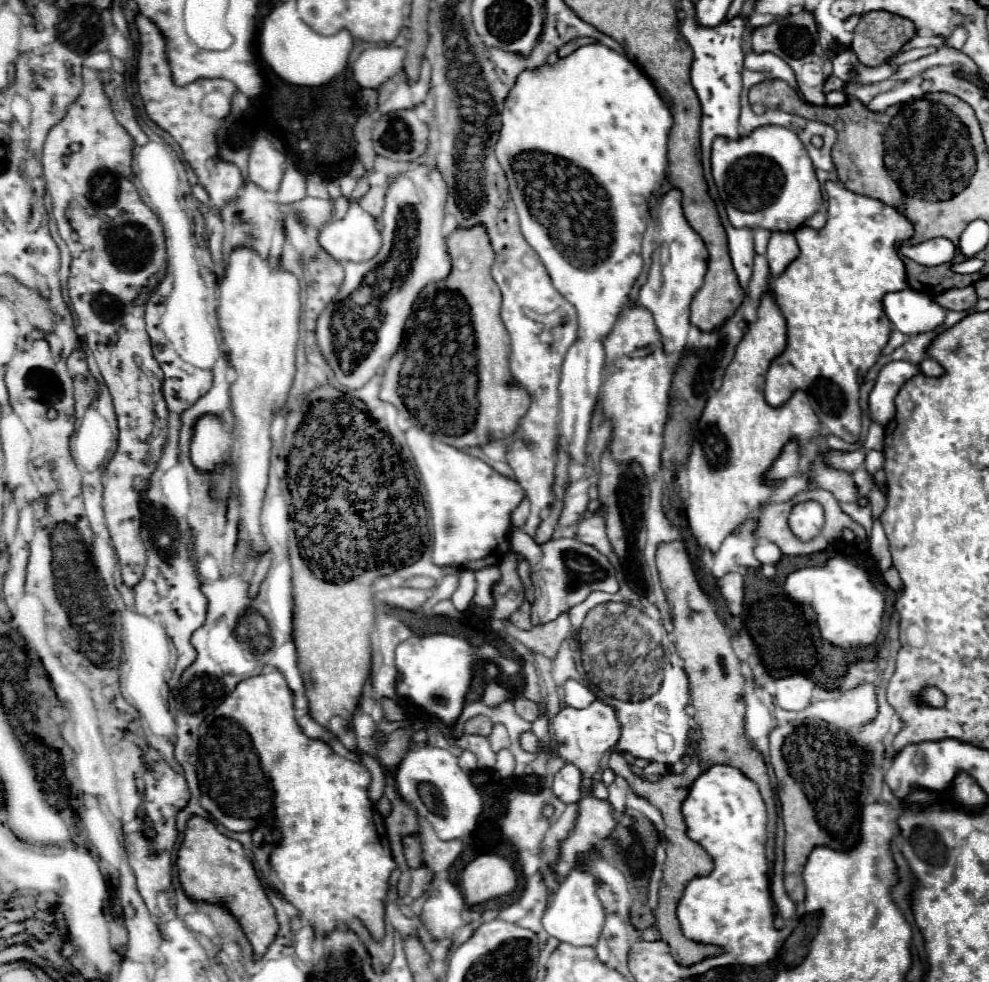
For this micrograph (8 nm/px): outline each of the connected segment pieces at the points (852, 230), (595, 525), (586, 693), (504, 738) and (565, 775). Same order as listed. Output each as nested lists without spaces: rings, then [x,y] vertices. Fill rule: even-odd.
[[[826,181],[828,193],[828,221],[822,229],[802,227],[796,231],[800,255],[772,281],[774,299],[788,323],[788,345],[780,357],[776,357],[766,373],[764,397],[768,405],[782,407],[794,391],[802,389],[810,395],[812,403],[824,403],[824,429],[856,443],[862,429],[862,411],[858,405],[858,389],[868,369],[876,363],[882,349],[890,339],[892,325],[884,317],[884,305],[880,301],[888,291],[902,291],[908,287],[904,263],[898,255],[898,243],[914,235],[912,223],[894,207],[882,201],[852,193],[834,181]]]
[[[604,509],[596,511],[594,515],[590,515],[578,523],[576,539],[596,547],[600,553],[608,555],[614,563],[618,563],[618,557],[616,557],[616,553],[612,553],[612,543],[608,541],[608,535],[604,529]]]
[[[574,687],[574,695],[564,695],[564,703],[570,707],[588,707],[592,703],[594,693],[586,687]]]
[[[496,723],[492,727],[492,733],[488,735],[488,741],[492,745],[492,749],[498,753],[500,749],[508,749],[510,747],[510,737],[508,737],[508,731],[502,723]]]
[[[566,763],[556,773],[552,791],[554,791],[554,795],[560,801],[564,801],[564,803],[576,803],[576,801],[580,801],[580,781],[582,781],[580,769],[576,769],[576,765],[572,765],[572,763]]]

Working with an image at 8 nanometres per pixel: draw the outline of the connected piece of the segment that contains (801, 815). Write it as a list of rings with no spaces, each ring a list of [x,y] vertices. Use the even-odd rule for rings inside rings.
[[[788,723],[788,725],[780,725],[776,727],[772,733],[770,733],[770,763],[776,771],[776,779],[778,779],[778,797],[780,797],[780,803],[782,803],[782,821],[784,821],[784,827],[786,827],[786,845],[784,845],[784,853],[786,853],[786,863],[784,863],[784,885],[786,885],[786,891],[788,891],[788,897],[794,901],[794,903],[802,903],[804,901],[804,881],[802,881],[802,869],[806,865],[806,859],[808,859],[808,853],[816,847],[816,845],[828,845],[832,849],[842,849],[840,843],[832,841],[822,829],[820,825],[816,823],[816,817],[814,817],[814,811],[804,795],[804,791],[800,789],[800,785],[790,777],[788,773],[788,767],[786,767],[786,761],[784,761],[784,755],[782,755],[782,749],[786,743],[796,743],[796,739],[792,739],[792,731],[794,727]]]

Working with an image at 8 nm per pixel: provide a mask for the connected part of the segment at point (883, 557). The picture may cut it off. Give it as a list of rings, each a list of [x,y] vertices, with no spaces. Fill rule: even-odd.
[[[879,519],[873,523],[869,540],[869,551],[877,561],[881,572],[884,573],[892,566],[892,558],[886,534]]]

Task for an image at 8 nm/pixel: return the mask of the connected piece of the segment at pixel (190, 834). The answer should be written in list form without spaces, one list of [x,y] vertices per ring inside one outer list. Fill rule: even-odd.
[[[196,815],[188,819],[182,845],[176,859],[178,879],[184,893],[200,901],[224,901],[224,907],[236,915],[246,939],[254,949],[254,959],[262,959],[270,943],[278,933],[278,923],[274,917],[274,907],[270,905],[262,885],[258,883],[256,871],[242,851],[242,845],[234,839],[222,835],[212,821]]]

